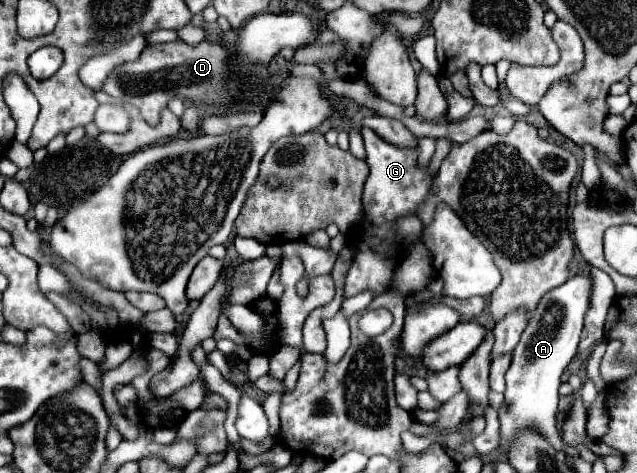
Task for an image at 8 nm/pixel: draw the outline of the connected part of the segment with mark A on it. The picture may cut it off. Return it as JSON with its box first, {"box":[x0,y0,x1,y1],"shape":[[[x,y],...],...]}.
{"box":[500,276,592,452],"shape":[[[572,276],[562,286],[554,288],[548,296],[544,294],[544,298],[540,300],[536,314],[528,322],[518,346],[512,352],[512,366],[506,374],[506,394],[504,394],[504,404],[500,408],[502,452],[508,452],[516,432],[520,428],[528,428],[528,424],[540,428],[540,432],[552,442],[556,450],[566,450],[556,428],[558,388],[562,384],[560,382],[562,372],[576,356],[580,332],[584,326],[584,314],[590,306],[590,296],[592,296],[592,278]]]}

